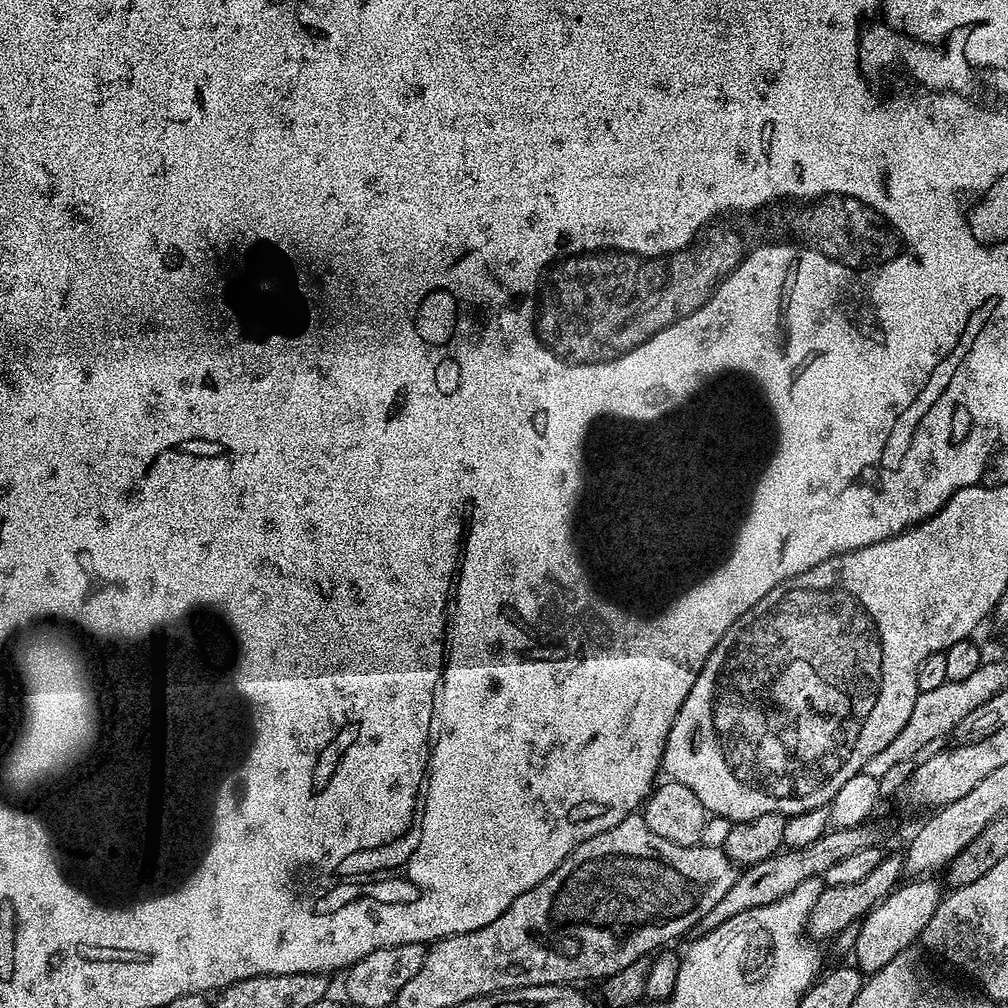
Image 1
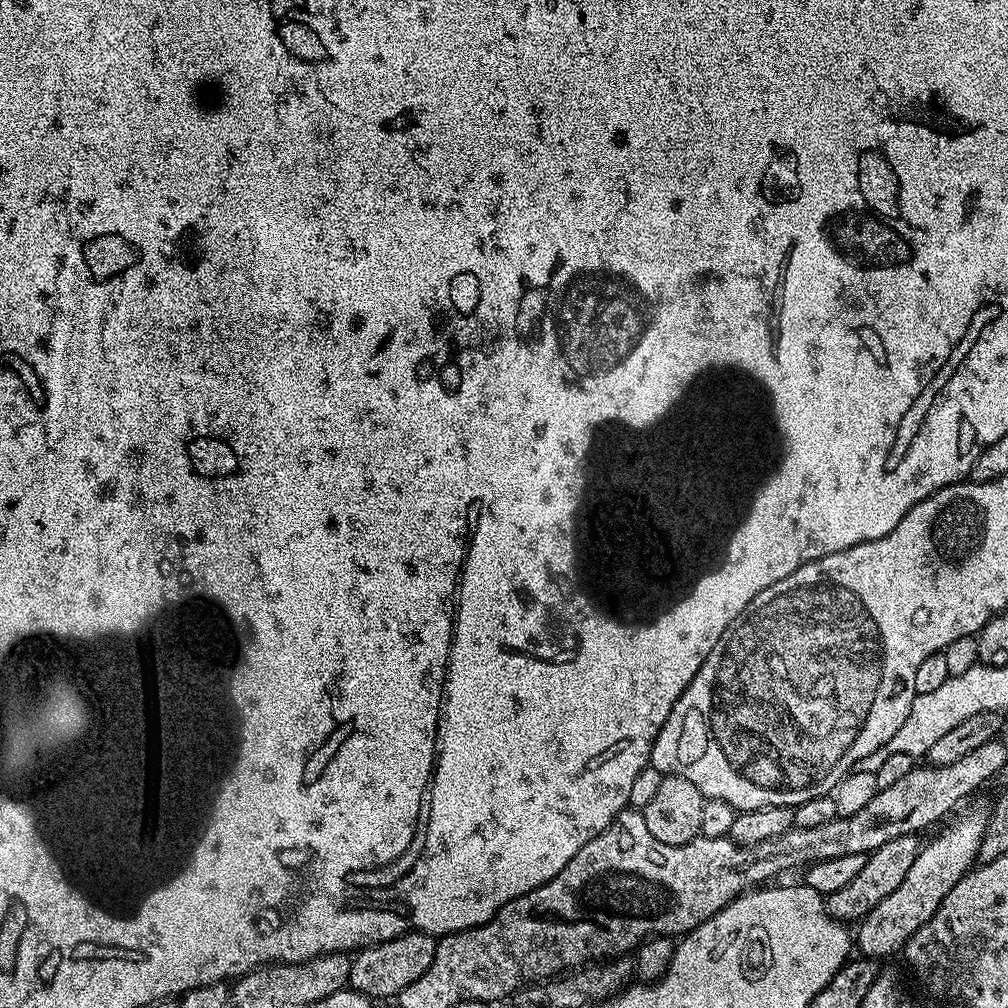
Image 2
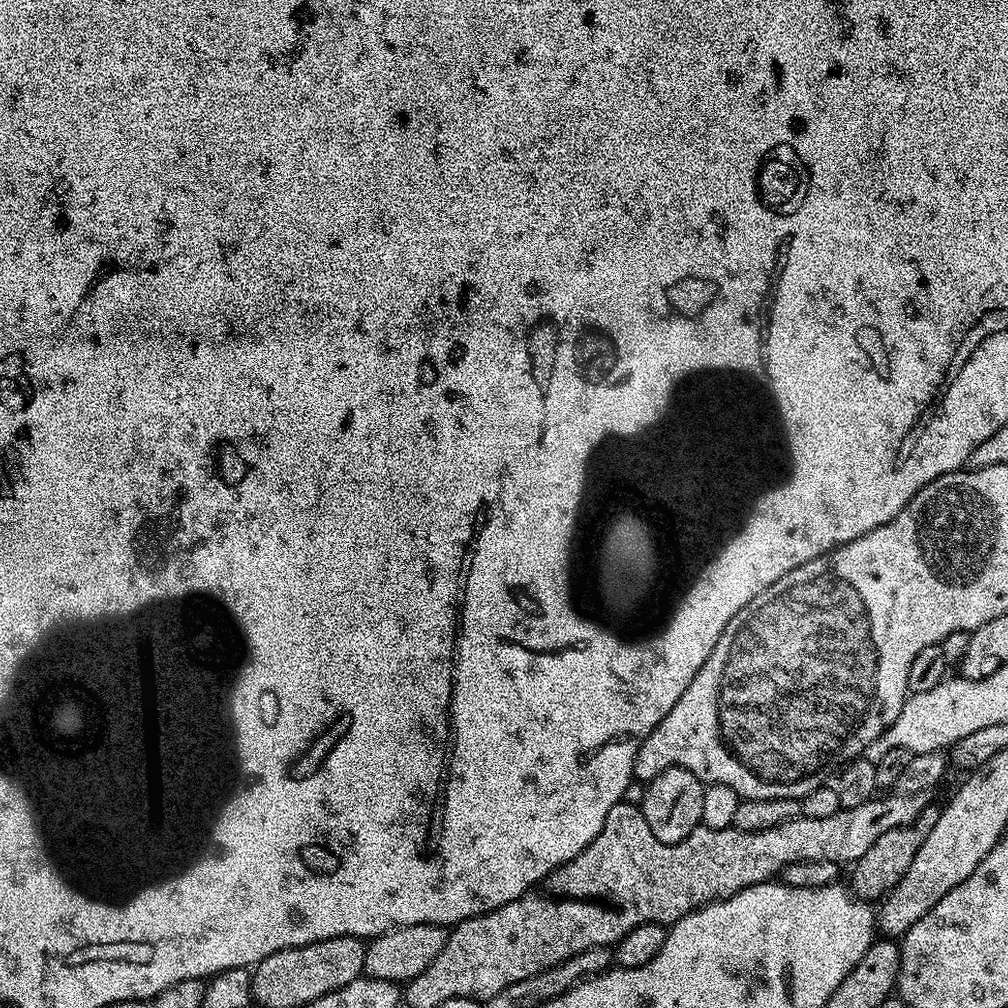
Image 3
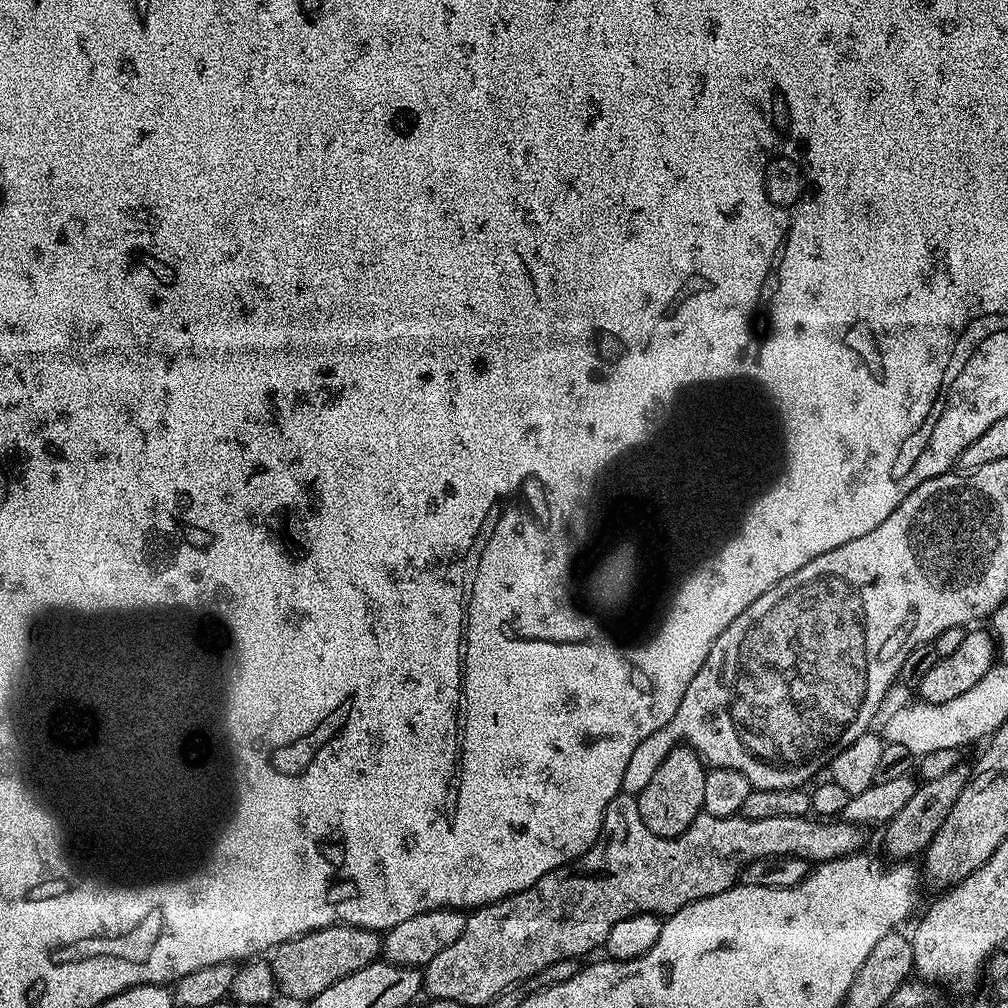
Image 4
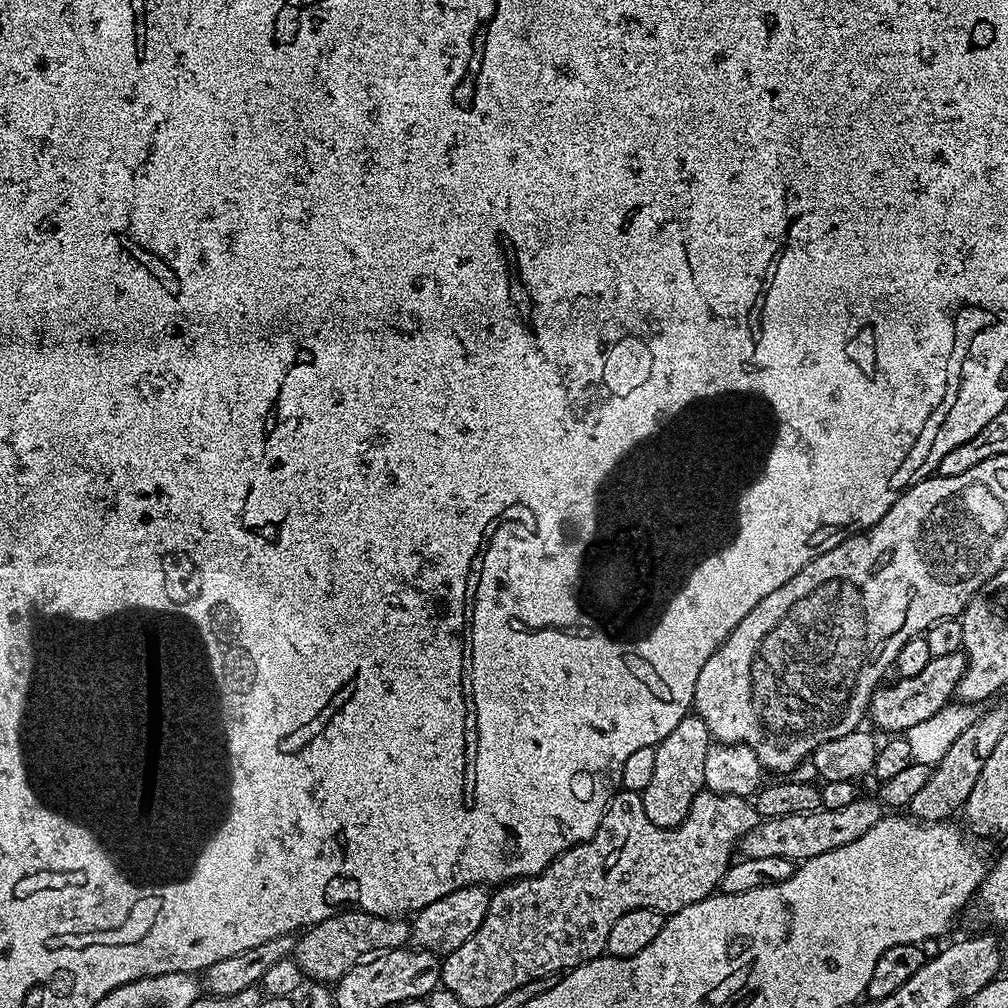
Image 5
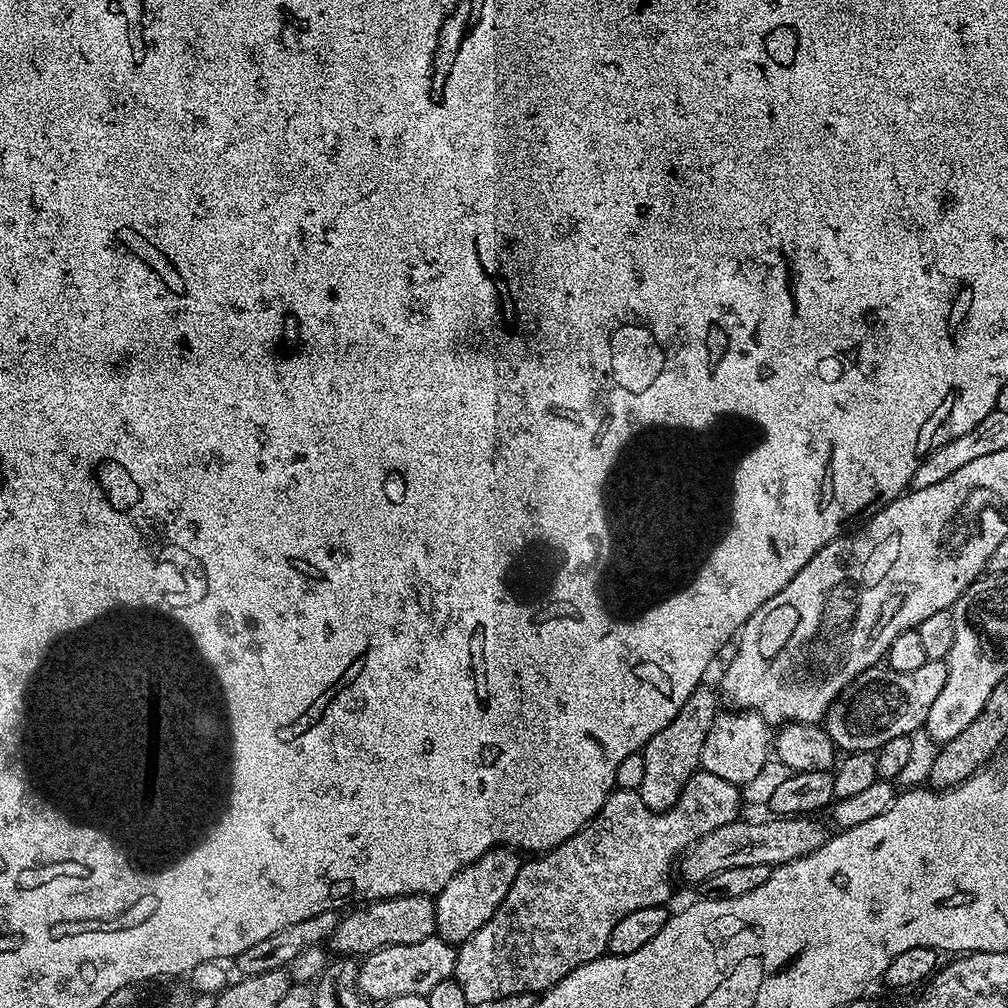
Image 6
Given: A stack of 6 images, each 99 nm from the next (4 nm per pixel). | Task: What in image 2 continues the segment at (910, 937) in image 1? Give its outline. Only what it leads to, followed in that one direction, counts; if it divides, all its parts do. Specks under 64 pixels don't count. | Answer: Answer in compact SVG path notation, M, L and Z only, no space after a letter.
M983 811L963 812L951 821L953 824L945 832L921 847L914 866L910 866L906 874L906 882L902 882L894 894L882 898L882 902L878 902L878 906L874 906L874 910L859 921L857 928L860 929L854 932L854 944L858 952L860 948L861 957L881 958L899 953L914 932L930 922L942 900L973 867L977 861L976 851L988 829L988 818Z

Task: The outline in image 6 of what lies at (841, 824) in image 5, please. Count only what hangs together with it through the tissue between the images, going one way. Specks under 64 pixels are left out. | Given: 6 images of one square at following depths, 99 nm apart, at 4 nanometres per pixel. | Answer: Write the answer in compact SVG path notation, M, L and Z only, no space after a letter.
M785 816L767 818L747 824L738 818L718 830L710 830L698 842L691 844L678 860L678 876L692 886L699 886L703 880L718 874L718 870L731 870L737 866L779 866L789 864L803 856L814 854L828 840L829 829L824 829L820 818L806 816Z

